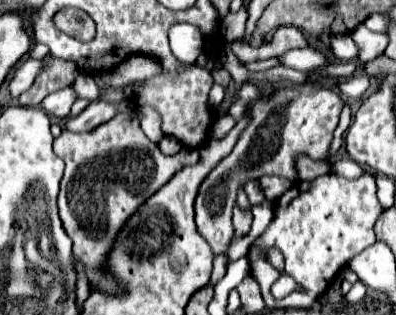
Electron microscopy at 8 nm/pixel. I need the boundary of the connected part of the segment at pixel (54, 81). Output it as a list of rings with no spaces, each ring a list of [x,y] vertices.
[[[47,55],[43,59],[43,63],[45,63],[45,71],[35,79],[31,89],[19,97],[19,103],[25,107],[39,105],[49,93],[69,87],[75,81],[75,77],[79,75],[73,61],[63,61],[63,59],[55,59],[55,57]]]

